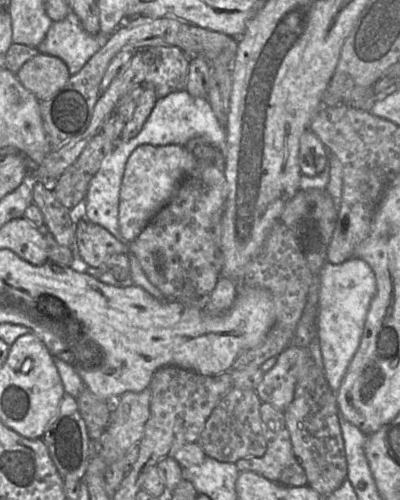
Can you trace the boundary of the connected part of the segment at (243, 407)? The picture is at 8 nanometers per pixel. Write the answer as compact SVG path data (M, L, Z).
M234 387L209 416L197 439L205 455L220 462L235 463L242 458L261 457L267 450L263 436L260 407L262 401L255 391Z

